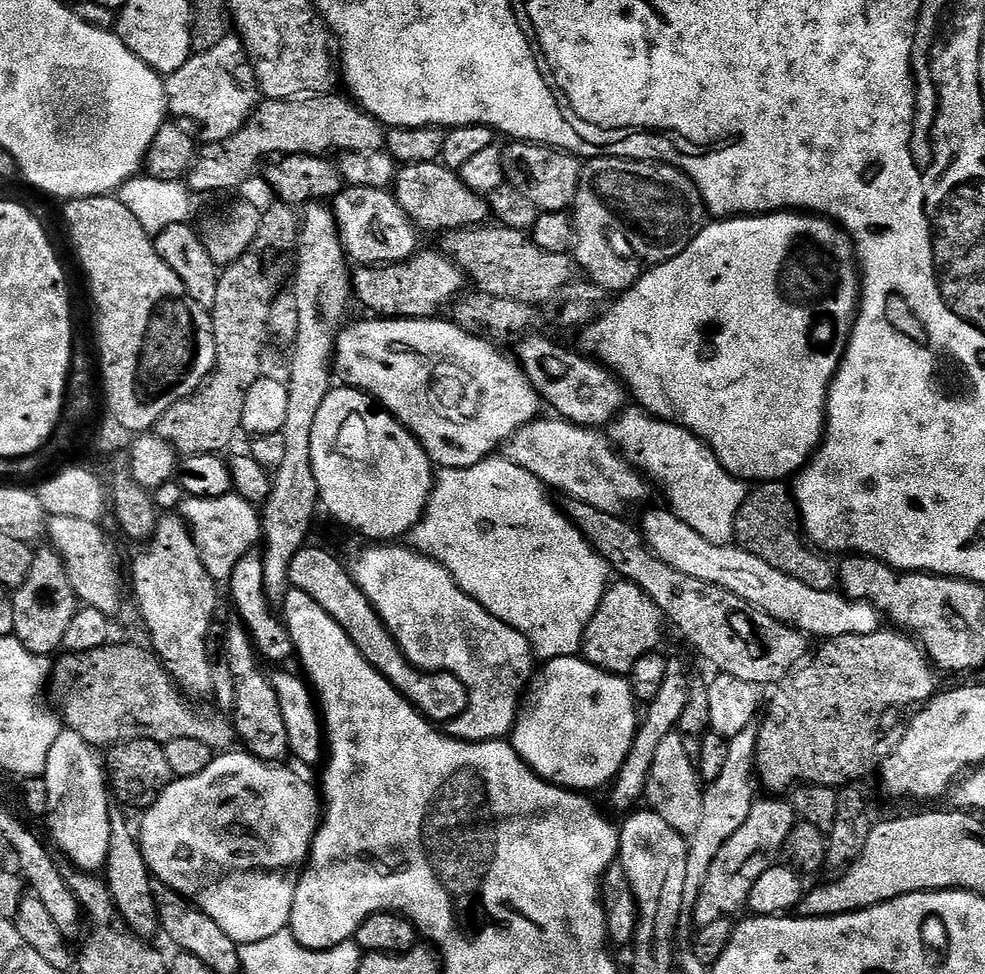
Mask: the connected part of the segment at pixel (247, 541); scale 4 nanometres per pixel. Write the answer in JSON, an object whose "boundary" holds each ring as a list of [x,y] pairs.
{"boundary":[[[188,496],[178,509],[179,515],[190,529],[192,540],[198,546],[206,570],[217,582],[228,582],[232,570],[241,557],[257,547],[262,536],[262,516],[248,500],[241,496]]]}

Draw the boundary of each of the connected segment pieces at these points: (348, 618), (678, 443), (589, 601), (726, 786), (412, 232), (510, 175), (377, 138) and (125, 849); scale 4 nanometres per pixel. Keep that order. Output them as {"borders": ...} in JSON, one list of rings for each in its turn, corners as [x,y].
{"borders":[[[[305,546],[300,549],[298,554],[294,554],[294,560],[290,562],[288,582],[292,588],[310,594],[310,598],[314,598],[314,602],[318,602],[318,606],[322,606],[326,610],[326,614],[330,614],[330,618],[334,618],[334,622],[338,622],[338,626],[342,626],[342,630],[346,630],[350,642],[354,642],[354,646],[364,655],[366,662],[370,662],[370,666],[377,668],[429,720],[444,726],[469,711],[470,693],[467,686],[452,672],[425,672],[422,668],[415,668],[398,646],[396,639],[390,634],[390,630],[382,622],[380,615],[374,610],[370,598],[366,598],[364,591],[354,582],[351,571],[338,557],[331,556],[324,548]]],[[[639,406],[625,407],[617,414],[616,419],[607,425],[606,435],[616,446],[617,452],[636,469],[643,474],[653,485],[656,484],[664,491],[667,507],[675,512],[686,526],[698,530],[702,538],[706,538],[715,544],[731,544],[736,535],[736,515],[748,497],[749,485],[738,477],[730,475],[718,462],[712,449],[697,438],[688,428],[680,424],[672,424],[668,420],[659,420],[651,416]]],[[[507,458],[496,459],[482,460],[469,468],[446,468],[435,477],[432,492],[428,495],[428,504],[424,508],[424,515],[420,517],[420,521],[411,530],[411,547],[422,555],[427,556],[429,560],[436,560],[440,563],[452,575],[456,585],[467,596],[473,596],[487,612],[494,614],[494,618],[506,622],[511,628],[526,636],[528,641],[532,643],[535,655],[539,659],[541,656],[541,661],[547,662],[559,656],[575,656],[581,651],[586,626],[590,622],[590,618],[594,618],[594,614],[604,597],[604,592],[610,586],[610,579],[608,580],[608,576],[610,577],[609,566],[592,549],[588,539],[573,526],[567,515],[561,509],[559,512],[552,505],[552,500],[548,497],[551,495],[541,484],[540,479],[534,474],[522,470],[522,466],[510,462]]],[[[755,727],[742,730],[742,734],[731,737],[728,742],[726,766],[722,774],[714,778],[704,788],[702,802],[702,822],[698,822],[698,830],[694,830],[688,840],[686,854],[686,890],[682,890],[682,906],[685,913],[695,913],[698,906],[698,894],[702,882],[706,882],[706,874],[710,874],[710,862],[730,842],[730,838],[738,831],[738,826],[746,822],[750,814],[754,797],[757,795],[758,780],[756,777],[756,733]]],[[[348,186],[337,193],[330,207],[336,215],[340,241],[349,261],[360,266],[399,264],[400,261],[416,255],[418,229],[402,210],[402,206],[398,206],[396,197],[391,191]]],[[[527,142],[509,143],[509,148],[505,149],[504,174],[507,183],[513,184],[540,212],[563,212],[571,209],[571,204],[576,200],[576,191],[580,188],[580,173],[582,164],[571,152],[564,152],[561,148],[550,148],[546,144],[529,144]]],[[[309,94],[297,96],[294,100],[265,99],[249,116],[247,124],[234,135],[223,137],[219,141],[221,144],[208,144],[205,148],[203,145],[199,149],[186,176],[187,187],[193,193],[224,192],[227,188],[240,188],[271,152],[280,152],[276,154],[281,157],[327,157],[332,154],[328,152],[343,154],[381,151],[386,144],[385,125],[351,99],[336,95]]],[[[120,818],[112,821],[106,879],[110,894],[116,903],[116,908],[120,911],[120,919],[124,921],[131,931],[145,938],[152,938],[155,932],[159,933],[161,931],[160,915],[156,909],[156,899],[152,893],[154,877],[149,872],[148,864],[144,860],[137,833],[133,829],[131,832],[120,821]]]]}

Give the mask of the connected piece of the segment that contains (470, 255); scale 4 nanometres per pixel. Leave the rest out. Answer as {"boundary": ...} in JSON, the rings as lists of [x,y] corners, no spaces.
{"boundary":[[[495,223],[478,224],[475,228],[455,228],[453,232],[445,232],[439,237],[439,251],[450,257],[460,271],[469,281],[476,283],[479,291],[497,296],[498,298],[510,298],[514,302],[526,302],[533,306],[541,306],[547,300],[552,300],[572,280],[572,268],[574,272],[574,260],[571,255],[562,252],[542,250],[525,233],[497,226]]]}

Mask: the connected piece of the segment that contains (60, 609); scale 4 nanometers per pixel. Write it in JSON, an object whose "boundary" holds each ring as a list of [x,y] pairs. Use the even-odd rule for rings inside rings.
{"boundary":[[[51,546],[37,551],[32,557],[30,574],[26,582],[12,592],[14,602],[14,635],[36,656],[51,657],[61,651],[66,630],[74,622],[78,611],[78,599],[67,577],[67,568],[60,553]]]}

